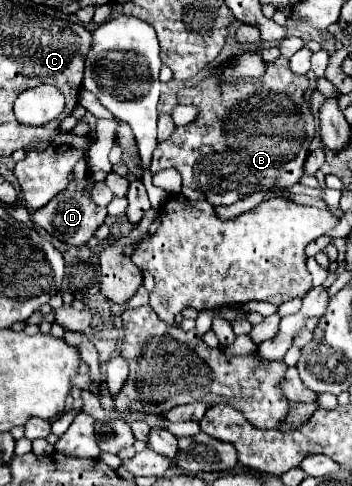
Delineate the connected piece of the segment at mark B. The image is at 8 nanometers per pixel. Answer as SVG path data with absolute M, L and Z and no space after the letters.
M285 57L271 61L267 73L261 79L243 79L235 85L223 85L213 73L209 73L195 89L179 93L179 101L197 105L199 115L193 123L177 127L167 141L157 145L151 171L157 173L167 167L175 167L183 177L183 185L201 191L211 205L233 205L235 201L255 191L295 185L303 177L309 143L315 135L315 117L311 109L303 103L303 93L307 85L307 75L297 77L289 69L289 59Z

